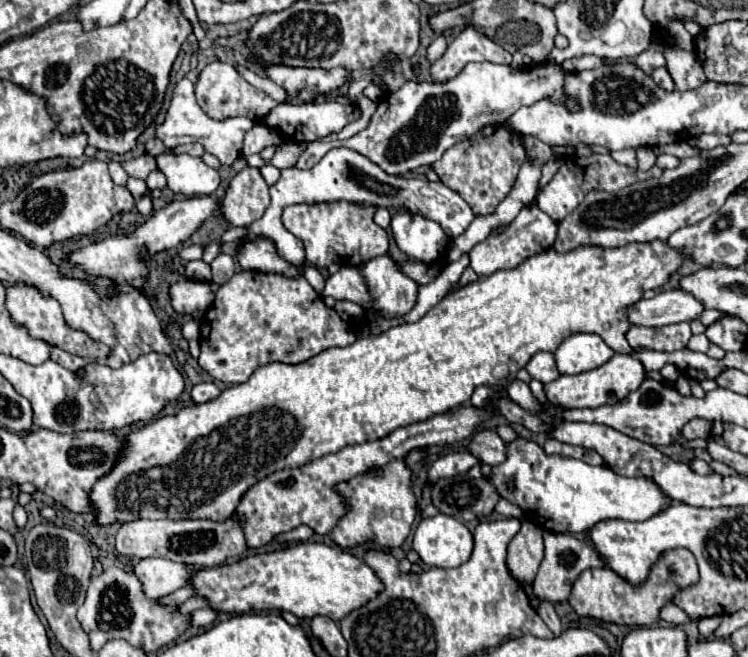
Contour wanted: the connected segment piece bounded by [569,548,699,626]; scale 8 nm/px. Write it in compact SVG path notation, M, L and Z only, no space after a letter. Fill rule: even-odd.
M673 548L657 558L657 562L649 570L647 580L637 586L623 580L607 566L589 568L581 572L581 576L573 582L569 604L579 616L589 616L603 622L627 624L627 626L651 626L659 622L661 608L669 604L679 590L695 584L697 580L699 574L693 554L687 548Z

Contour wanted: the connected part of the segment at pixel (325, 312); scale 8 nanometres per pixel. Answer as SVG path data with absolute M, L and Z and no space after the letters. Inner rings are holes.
M239 272L223 284L201 322L199 366L215 380L241 384L249 380L261 364L281 360L285 364L305 362L333 346L349 346L357 338L349 324L333 308L321 302L321 296L307 280L289 280L277 274Z

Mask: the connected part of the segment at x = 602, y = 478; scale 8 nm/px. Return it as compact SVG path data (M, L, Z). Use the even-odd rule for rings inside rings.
M517 436L505 446L507 458L501 464L491 466L491 476L487 480L501 498L521 506L525 518L541 530L579 534L597 524L597 520L607 518L641 522L655 516L671 502L657 484L649 484L649 480L617 476L605 466L591 466L577 458L547 454L539 444L523 436ZM509 478L515 478L515 492L509 492L505 486L509 484Z

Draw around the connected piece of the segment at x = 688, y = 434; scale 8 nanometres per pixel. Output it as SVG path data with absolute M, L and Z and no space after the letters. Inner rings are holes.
M691 420L683 428L683 438L693 440L693 438L707 438L711 434L711 424L707 420Z

